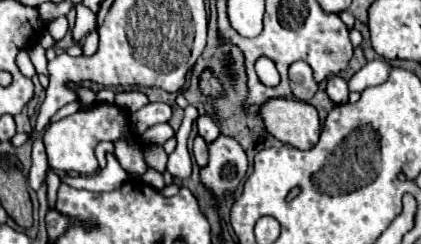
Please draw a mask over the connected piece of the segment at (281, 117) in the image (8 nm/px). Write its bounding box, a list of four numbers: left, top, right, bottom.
[258,97,318,149]

